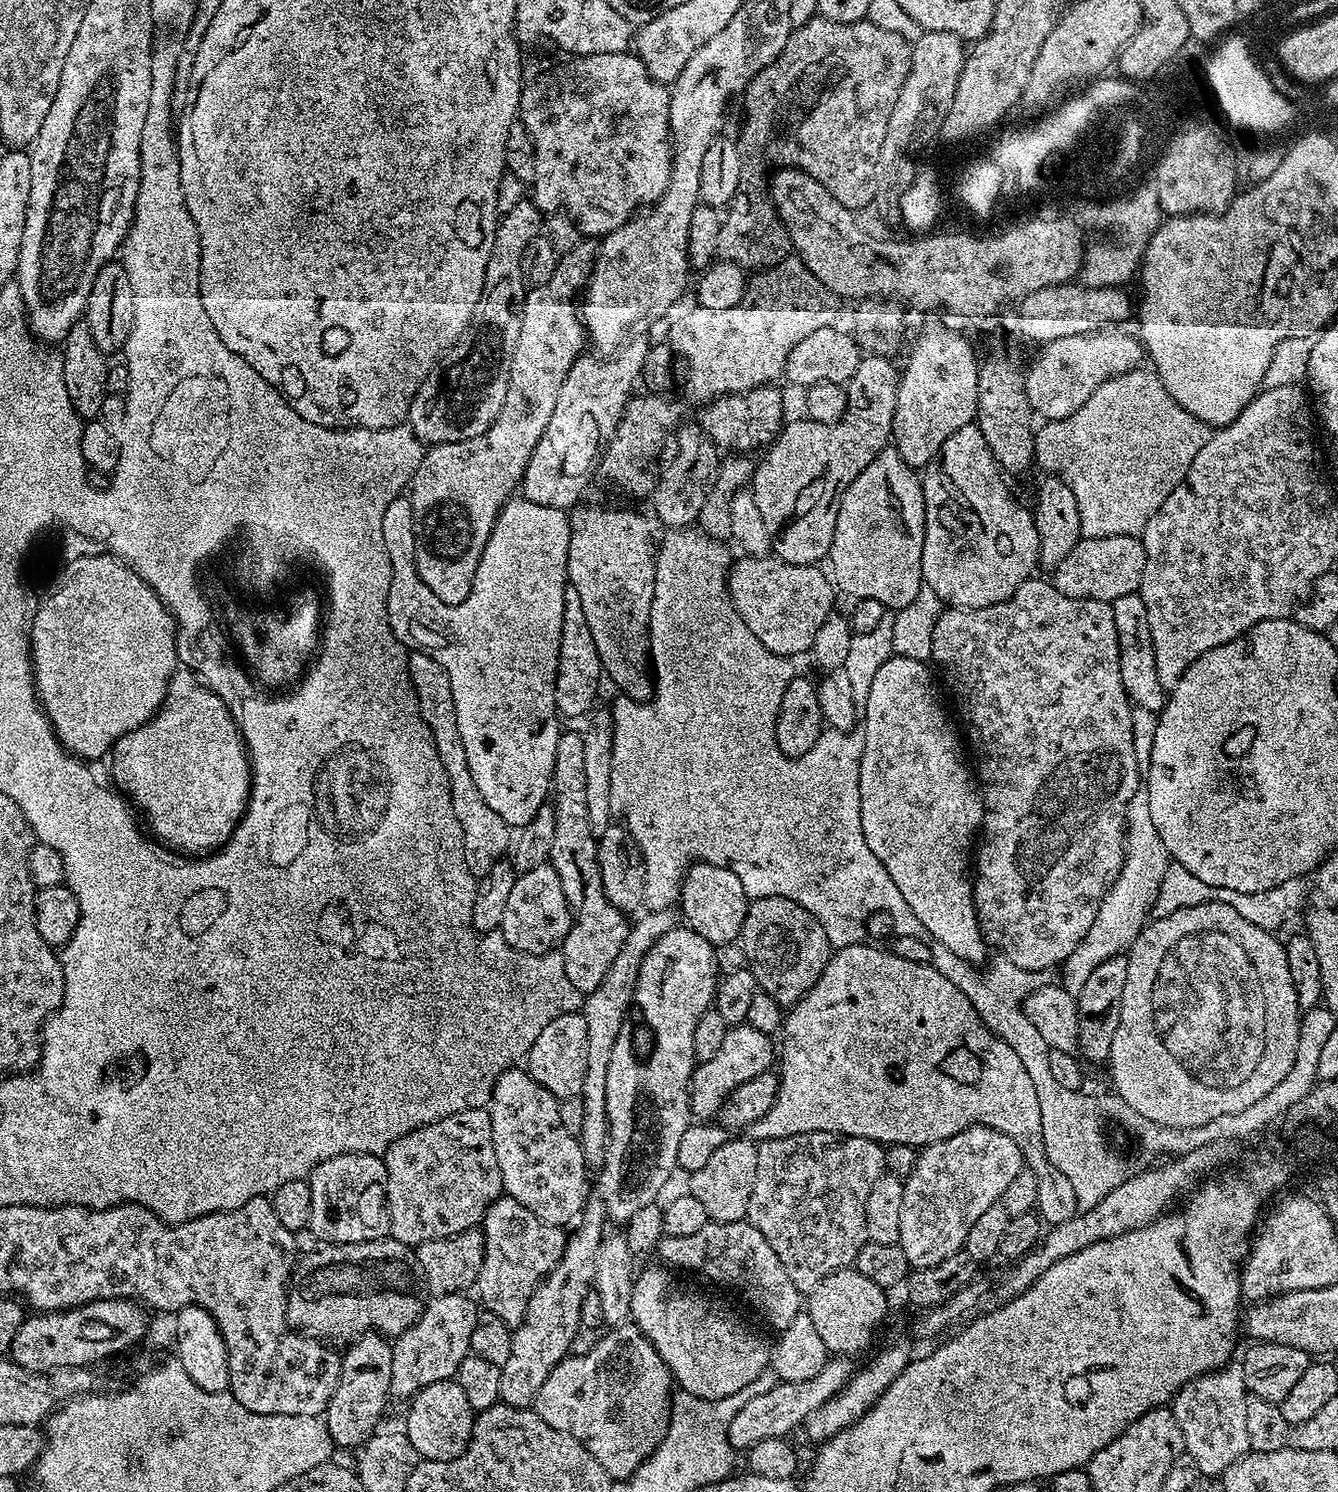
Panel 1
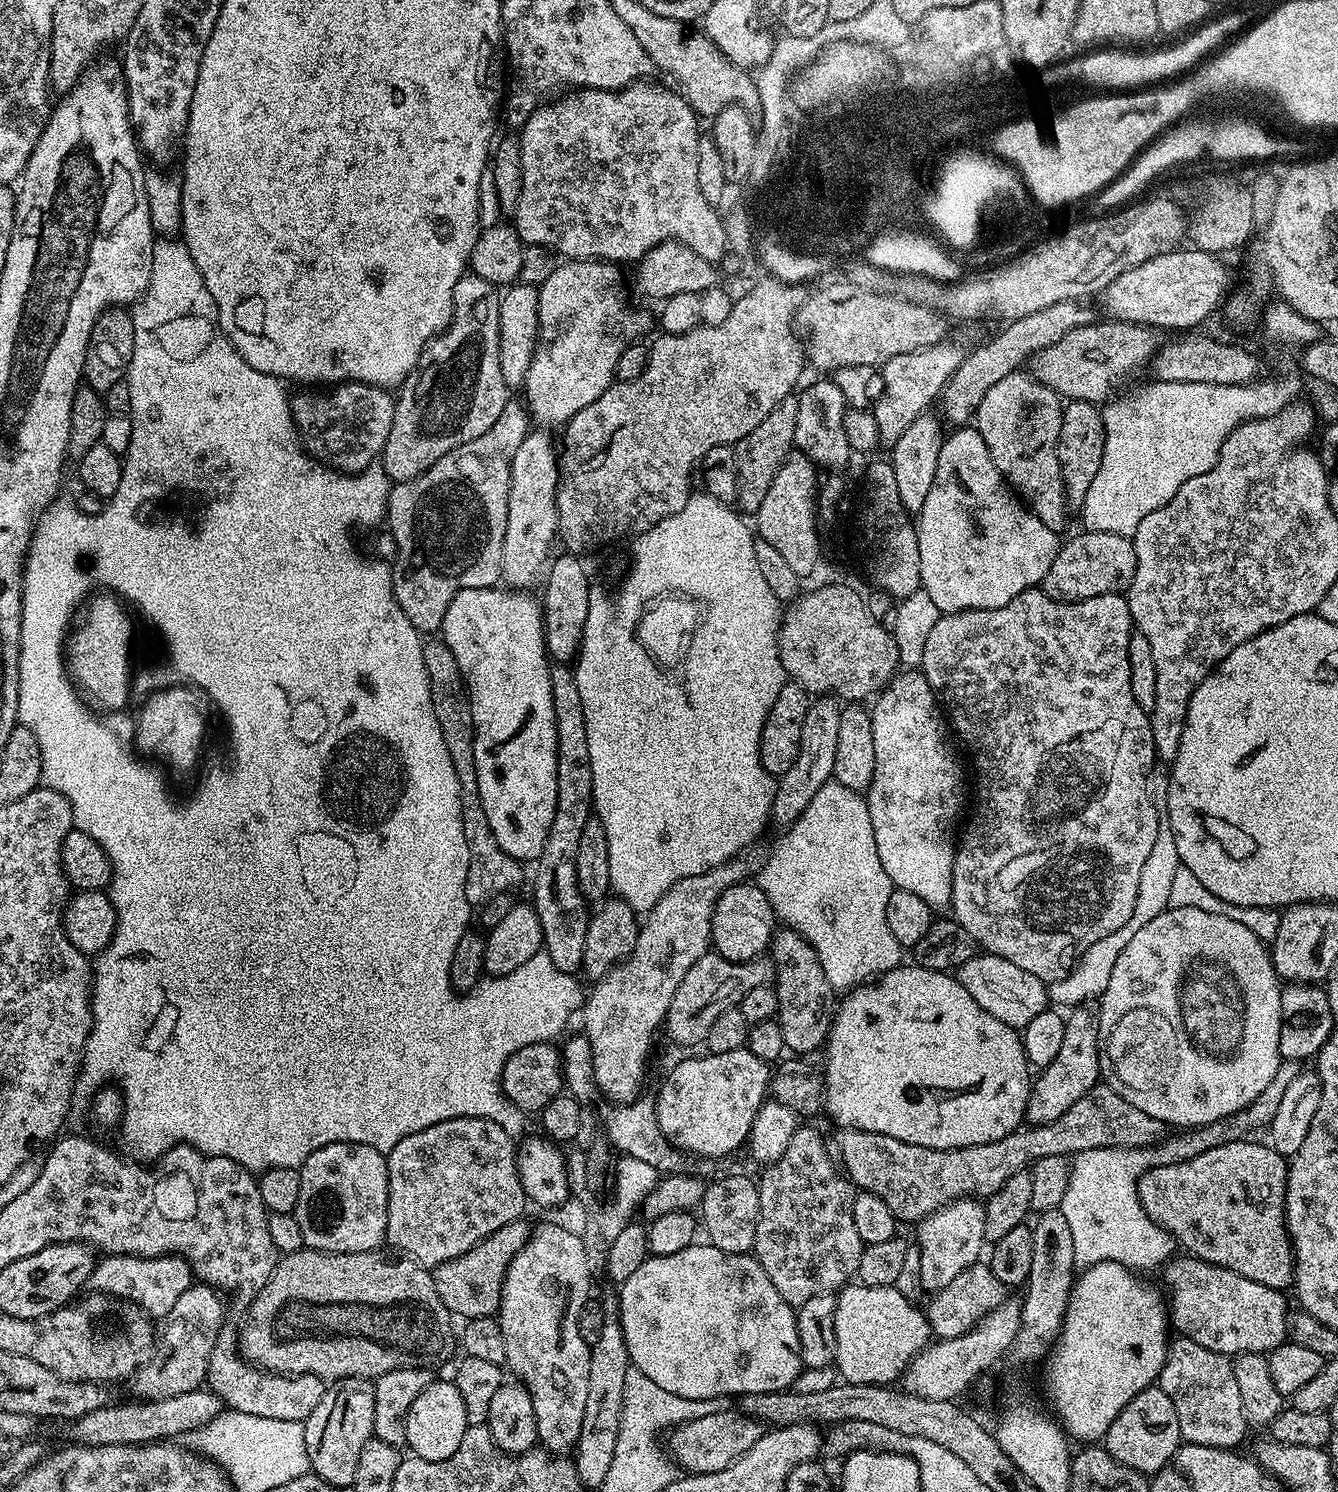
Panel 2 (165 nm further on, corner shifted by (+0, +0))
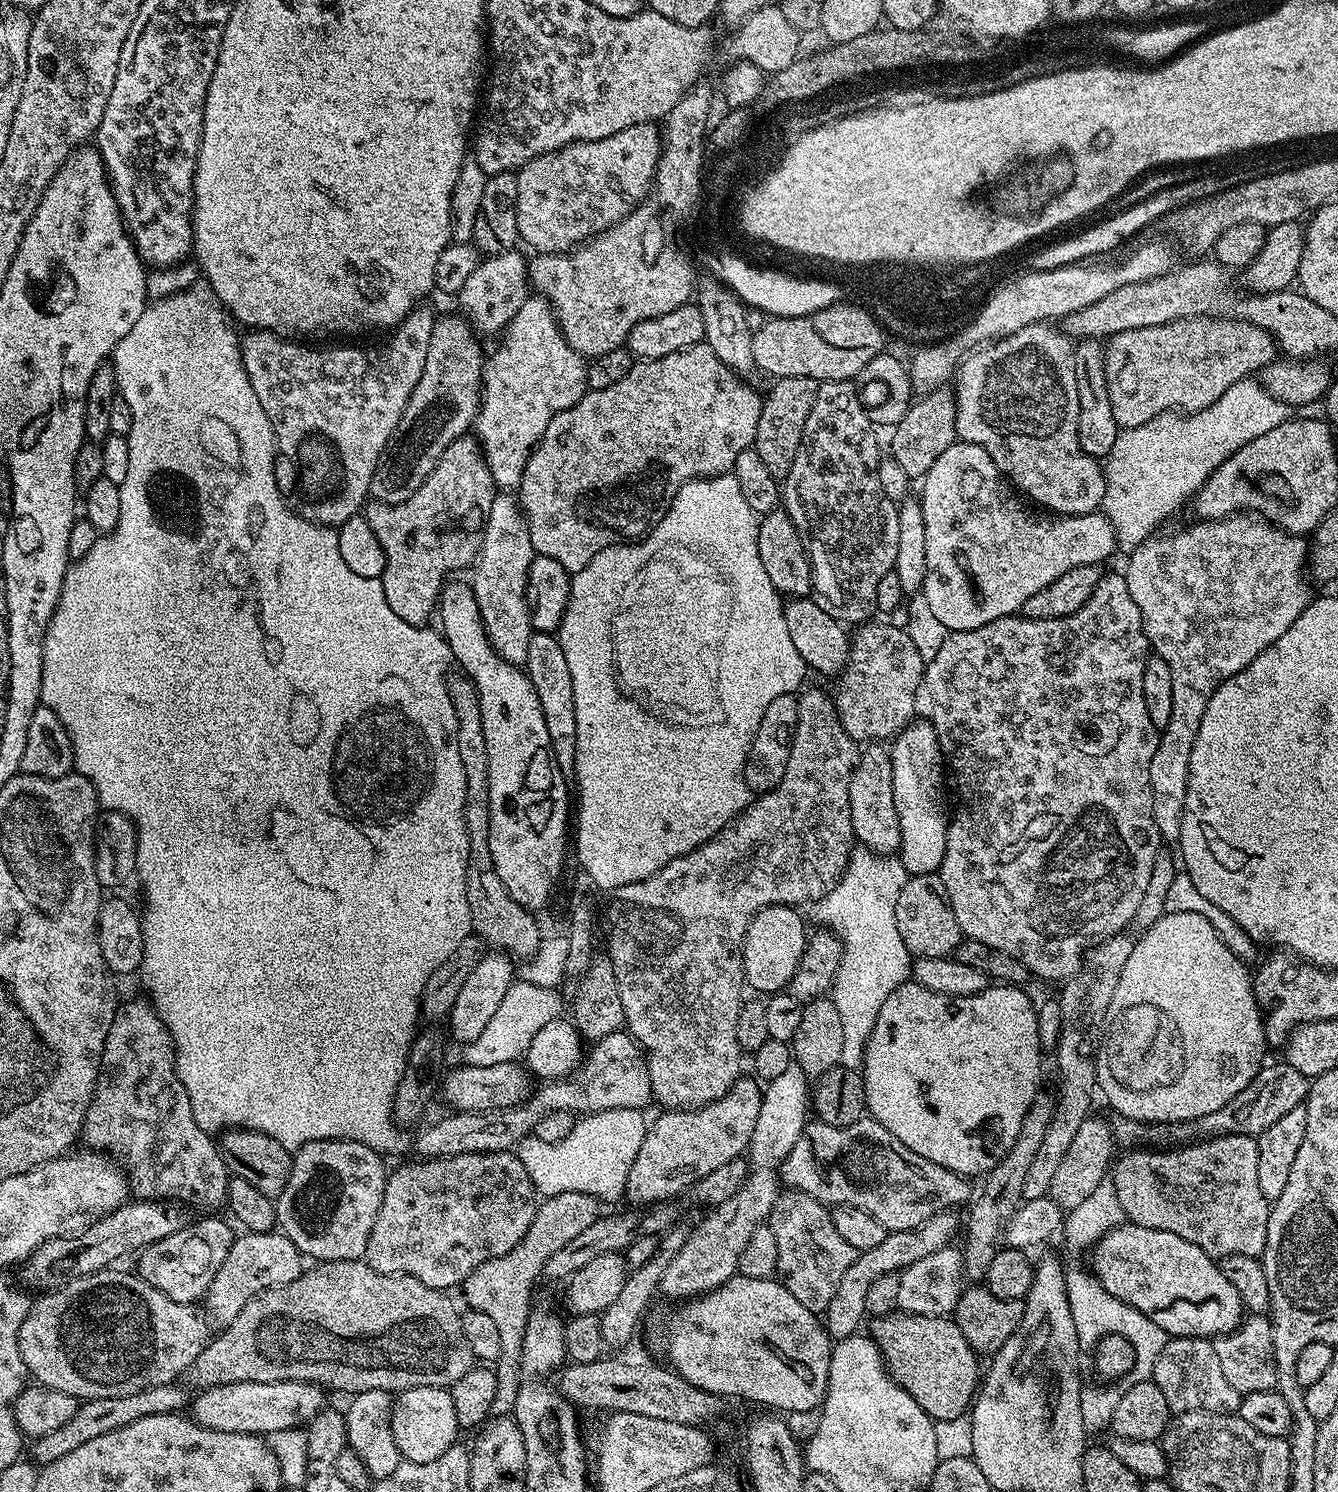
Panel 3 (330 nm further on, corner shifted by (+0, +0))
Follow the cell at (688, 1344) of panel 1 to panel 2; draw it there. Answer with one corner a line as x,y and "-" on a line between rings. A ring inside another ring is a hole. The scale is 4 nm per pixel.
697,1242
686,1246
686,1250
678,1250
678,1254
665,1256
649,1255
648,1259
626,1278
626,1282
619,1285
618,1299
620,1301
620,1325
622,1334
626,1338
626,1350
630,1364
636,1367
651,1381
656,1382
664,1390
672,1394
681,1395
688,1399
717,1399
720,1396
739,1398
751,1392
782,1392
793,1387
802,1371
800,1363
800,1347
798,1346
798,1326
796,1313
774,1290
774,1282
762,1270
762,1266
752,1254
726,1254
718,1250
718,1246
707,1242

